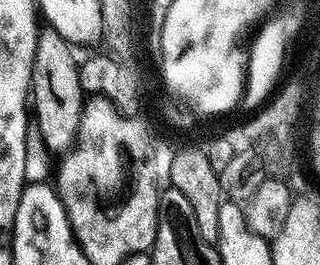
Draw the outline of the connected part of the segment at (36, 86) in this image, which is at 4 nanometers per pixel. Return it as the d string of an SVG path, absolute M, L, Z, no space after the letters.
M49 28L39 29L36 60L32 64L30 98L37 129L46 142L46 149L54 156L65 155L73 146L78 138L82 119L84 91L78 75L80 62L77 57L74 59L73 52L75 53L71 43L66 42L64 36L60 36L60 32Z

